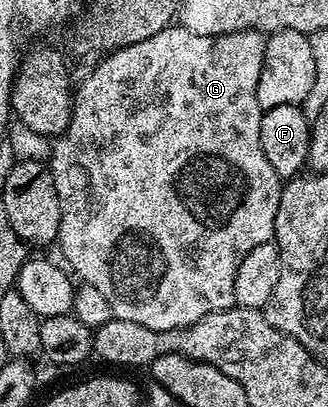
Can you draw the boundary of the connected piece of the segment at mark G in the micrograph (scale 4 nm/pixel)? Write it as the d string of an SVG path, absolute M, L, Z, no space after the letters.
M171 24L156 32L156 36L140 40L140 44L125 46L105 55L99 61L102 63L79 86L77 83L70 123L63 134L53 139L48 159L62 213L56 246L66 257L65 265L75 275L78 273L85 285L96 288L104 300L108 300L114 317L132 320L132 324L144 324L144 328L153 330L179 330L196 324L212 312L230 310L236 304L236 268L240 268L244 256L248 256L256 244L273 239L276 208L280 208L284 182L276 176L272 164L268 164L260 145L262 109L256 100L256 84L260 80L260 68L264 68L266 39L267 35L260 30L196 36L196 32L188 32L181 24Z

